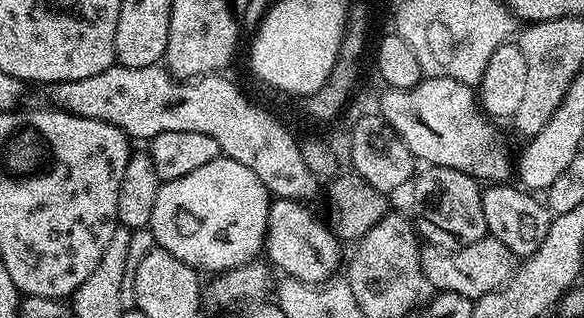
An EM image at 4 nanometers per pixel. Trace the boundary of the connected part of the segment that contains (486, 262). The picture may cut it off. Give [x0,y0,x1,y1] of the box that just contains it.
[419,236,517,300]

